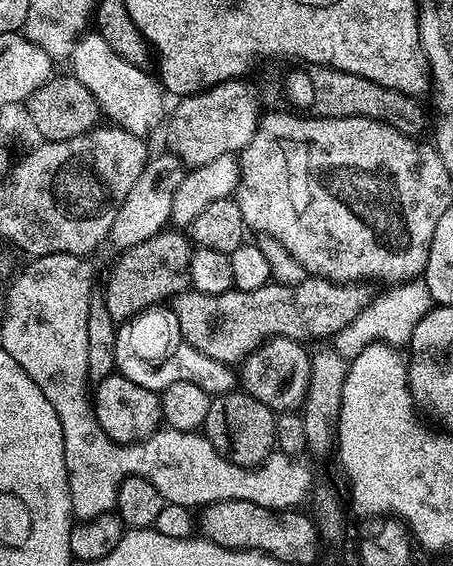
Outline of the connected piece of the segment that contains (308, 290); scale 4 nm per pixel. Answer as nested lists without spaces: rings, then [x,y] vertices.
[[[307,276],[303,282],[296,286],[279,286],[267,284],[264,288],[256,288],[252,292],[243,290],[230,290],[230,298],[226,302],[219,300],[222,314],[230,314],[233,326],[233,346],[202,346],[200,352],[209,357],[218,354],[216,360],[227,364],[235,364],[272,338],[290,338],[293,342],[309,343],[309,338],[333,339],[339,334],[370,302],[372,294],[360,284],[343,284],[329,282],[327,278]]]

